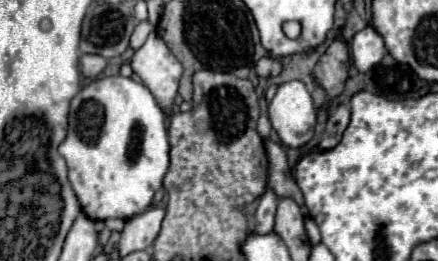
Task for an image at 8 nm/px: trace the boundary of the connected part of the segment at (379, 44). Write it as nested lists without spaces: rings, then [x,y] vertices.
[[[370,25],[352,37],[350,51],[352,51],[352,59],[358,71],[370,71],[386,55],[382,35],[378,35],[378,31]]]

